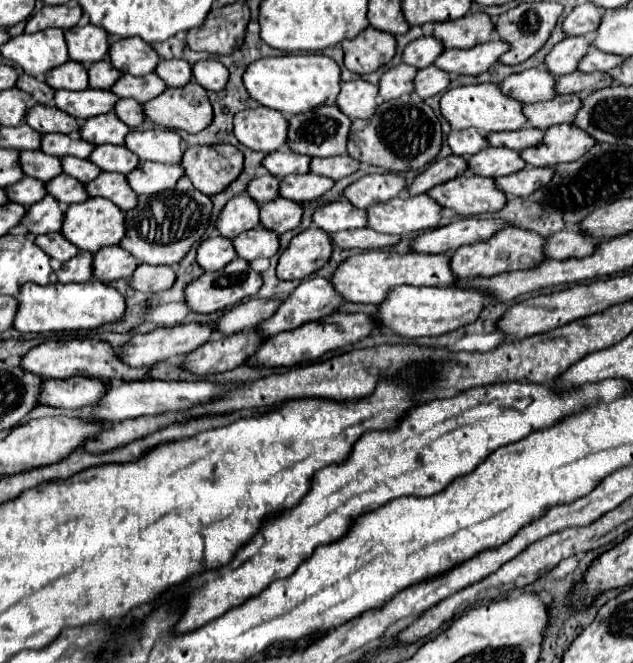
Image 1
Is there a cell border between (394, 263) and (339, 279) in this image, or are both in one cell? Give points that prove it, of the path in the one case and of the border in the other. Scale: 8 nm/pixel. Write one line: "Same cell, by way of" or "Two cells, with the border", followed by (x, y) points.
Same cell, by way of (343, 278)

